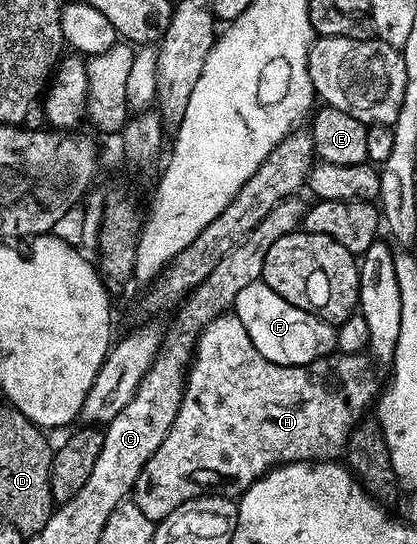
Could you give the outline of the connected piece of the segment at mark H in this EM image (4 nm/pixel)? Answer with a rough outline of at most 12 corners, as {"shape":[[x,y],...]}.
{"shape":[[198,335],[132,501],[156,524],[334,460],[379,397],[365,353],[264,360]]}

